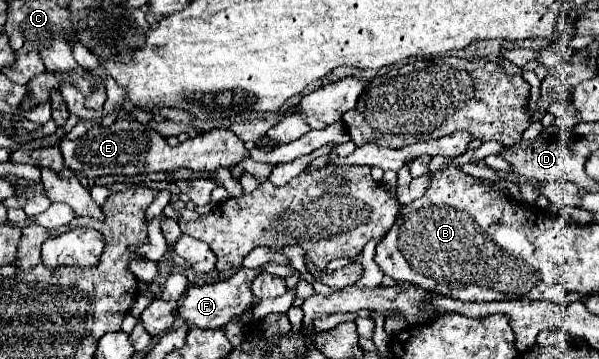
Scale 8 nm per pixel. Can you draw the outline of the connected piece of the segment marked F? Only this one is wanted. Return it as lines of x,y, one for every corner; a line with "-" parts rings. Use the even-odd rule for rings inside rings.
241,267
233,277
219,281
219,283
209,283
209,285
189,285
187,291
183,293
183,299
177,307
177,315
187,323
203,329
219,329
227,325
235,315
241,315
249,303
251,303
251,281
259,275
259,269
247,269

